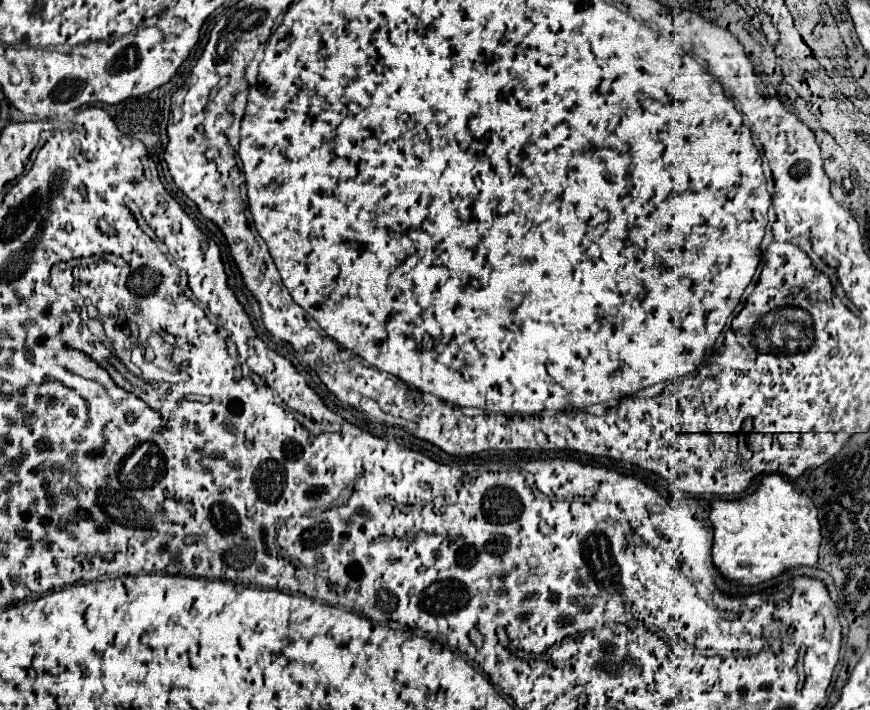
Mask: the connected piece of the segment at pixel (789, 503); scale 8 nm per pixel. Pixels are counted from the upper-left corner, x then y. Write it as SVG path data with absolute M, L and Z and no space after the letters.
M781 474L765 476L757 492L741 500L713 500L709 518L715 528L713 566L735 586L757 586L791 568L817 564L821 544L817 508Z

